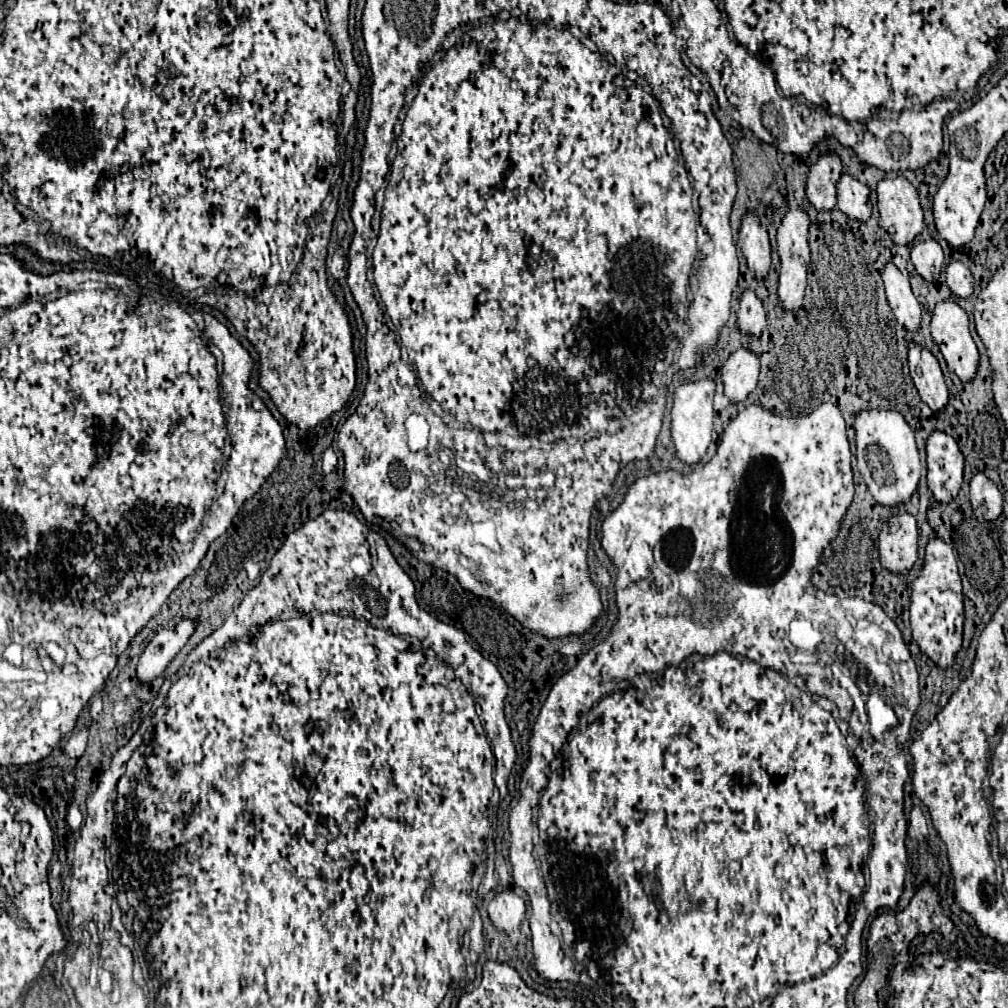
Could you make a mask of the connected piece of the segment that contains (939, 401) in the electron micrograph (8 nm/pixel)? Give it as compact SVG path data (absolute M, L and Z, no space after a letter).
M909 341L909 373L919 391L919 397L933 409L939 411L947 405L947 385L935 355Z

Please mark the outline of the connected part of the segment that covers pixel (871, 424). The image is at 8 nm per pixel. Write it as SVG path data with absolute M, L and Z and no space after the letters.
M865 409L855 415L853 429L857 439L857 467L875 501L889 507L909 501L921 477L921 463L913 429L905 417L897 409Z

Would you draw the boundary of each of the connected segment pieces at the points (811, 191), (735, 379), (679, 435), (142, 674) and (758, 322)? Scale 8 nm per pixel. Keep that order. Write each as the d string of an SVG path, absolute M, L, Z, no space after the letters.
M825 153L811 165L807 177L807 199L815 209L835 207L835 183L841 171L841 159L835 153Z
M745 347L733 351L721 367L721 377L725 383L725 395L733 403L747 399L747 395L757 387L759 357Z
M709 377L701 381L683 383L675 389L673 407L671 407L671 437L677 445L677 457L685 463L697 463L705 455L711 443L713 393L715 393L715 381Z
M181 619L175 627L169 627L167 631L165 629L159 631L149 641L137 663L139 681L147 683L159 677L165 671L165 667L173 661L173 657L179 653L179 649L189 641L195 627L197 627L195 619Z
M745 289L739 311L737 311L739 329L751 335L761 335L765 329L765 307L753 289Z

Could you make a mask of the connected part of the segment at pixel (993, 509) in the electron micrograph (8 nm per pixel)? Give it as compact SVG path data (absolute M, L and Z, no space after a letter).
M985 473L973 475L969 501L973 505L973 513L981 519L993 521L1003 513L1003 495Z

